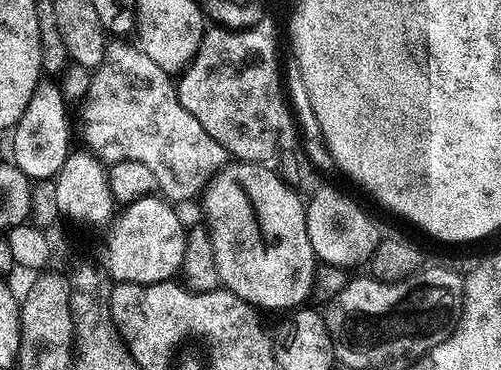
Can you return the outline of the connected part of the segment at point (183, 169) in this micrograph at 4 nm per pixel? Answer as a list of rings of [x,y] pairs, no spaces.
[[[116,39],[109,44],[104,53],[104,62],[91,74],[92,82],[88,85],[88,102],[84,105],[84,137],[88,140],[87,148],[95,151],[105,162],[122,159],[138,159],[154,174],[157,190],[173,203],[188,201],[191,197],[199,198],[208,187],[208,182],[229,164],[228,152],[198,124],[198,119],[182,107],[176,94],[176,86],[169,70],[158,67],[140,48],[133,44],[123,45],[123,40]]]

